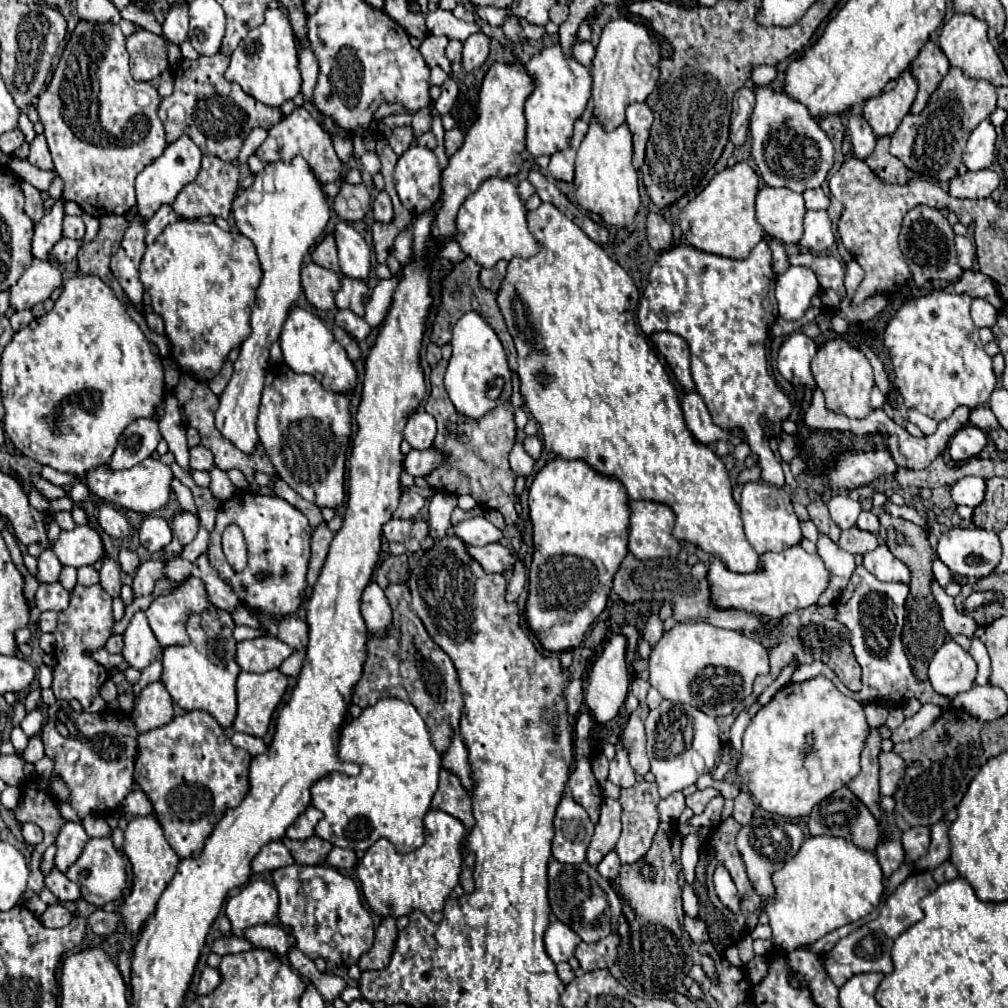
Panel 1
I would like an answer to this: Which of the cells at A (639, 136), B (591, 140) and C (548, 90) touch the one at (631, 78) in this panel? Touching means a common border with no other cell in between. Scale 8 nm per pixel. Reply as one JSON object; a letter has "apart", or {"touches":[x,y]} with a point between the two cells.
{"A":{"touches":[628,106]},"B":{"touches":[603,123]},"C":{"touches":[591,82]}}

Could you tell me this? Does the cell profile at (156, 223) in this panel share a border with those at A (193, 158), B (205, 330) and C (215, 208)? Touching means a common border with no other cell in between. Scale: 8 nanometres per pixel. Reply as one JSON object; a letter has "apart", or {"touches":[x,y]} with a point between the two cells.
{"A":{"touches":[158,209]},"B":{"touches":[161,231]},"C":{"touches":[174,212]}}

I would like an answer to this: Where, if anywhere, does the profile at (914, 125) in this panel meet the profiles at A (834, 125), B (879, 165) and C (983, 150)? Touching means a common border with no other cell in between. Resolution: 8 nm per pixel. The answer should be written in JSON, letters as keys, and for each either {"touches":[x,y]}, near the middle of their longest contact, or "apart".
{"A":"apart","B":{"touches":[894,155]},"C":{"touches":[968,138]}}

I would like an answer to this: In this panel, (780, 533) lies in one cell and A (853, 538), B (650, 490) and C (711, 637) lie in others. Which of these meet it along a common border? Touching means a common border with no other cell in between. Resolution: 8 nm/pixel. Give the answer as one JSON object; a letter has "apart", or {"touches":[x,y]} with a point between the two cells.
{"A":"apart","B":{"touches":[745,533]},"C":"apart"}

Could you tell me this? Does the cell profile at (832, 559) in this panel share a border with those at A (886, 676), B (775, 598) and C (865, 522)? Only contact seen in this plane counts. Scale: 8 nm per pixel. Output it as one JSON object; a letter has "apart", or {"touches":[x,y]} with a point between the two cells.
{"A":{"touches":[846,586]},"B":{"touches":[828,571]},"C":"apart"}

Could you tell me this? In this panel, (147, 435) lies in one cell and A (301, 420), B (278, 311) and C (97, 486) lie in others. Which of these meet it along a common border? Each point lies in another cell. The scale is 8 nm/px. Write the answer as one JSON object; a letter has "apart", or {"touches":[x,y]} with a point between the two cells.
{"A":"apart","B":"apart","C":{"touches":[129,467]}}

